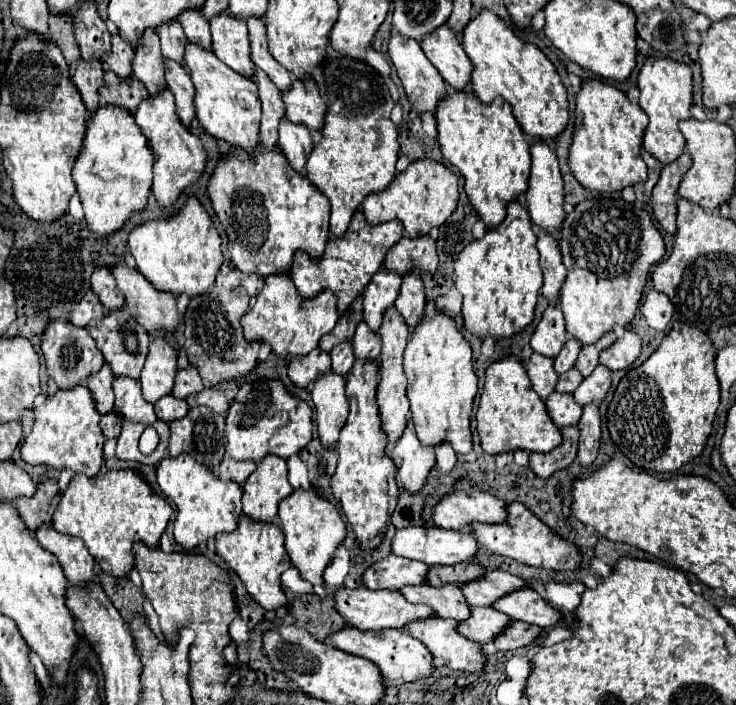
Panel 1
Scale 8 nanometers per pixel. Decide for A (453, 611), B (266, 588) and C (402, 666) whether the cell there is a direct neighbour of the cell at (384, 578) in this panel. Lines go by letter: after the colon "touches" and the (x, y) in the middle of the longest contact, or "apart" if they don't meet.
A: touches (410, 584)
B: apart
C: apart

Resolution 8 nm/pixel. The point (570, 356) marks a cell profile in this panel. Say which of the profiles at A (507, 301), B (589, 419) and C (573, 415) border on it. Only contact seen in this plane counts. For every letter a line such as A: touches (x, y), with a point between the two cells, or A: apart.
A: apart
B: apart
C: apart

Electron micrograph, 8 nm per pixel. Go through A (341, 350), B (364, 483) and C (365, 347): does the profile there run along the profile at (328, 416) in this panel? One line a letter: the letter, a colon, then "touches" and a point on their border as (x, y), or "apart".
A: touches (337, 372)
B: touches (348, 410)
C: apart

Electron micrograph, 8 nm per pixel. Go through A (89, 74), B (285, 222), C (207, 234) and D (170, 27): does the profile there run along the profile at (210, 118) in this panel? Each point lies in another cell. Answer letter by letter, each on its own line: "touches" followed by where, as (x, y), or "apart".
A: apart
B: touches (246, 150)
C: apart
D: touches (184, 53)

